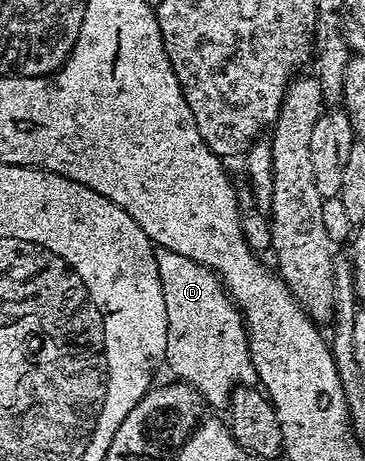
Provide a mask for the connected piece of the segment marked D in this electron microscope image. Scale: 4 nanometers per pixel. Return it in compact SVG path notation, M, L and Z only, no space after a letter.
M155 248L157 274L161 278L161 290L165 294L165 314L167 315L167 354L165 364L171 367L172 377L198 390L208 405L223 410L231 407L231 391L240 386L256 383L255 367L251 361L251 351L242 335L235 336L235 301L227 295L223 281L216 273L195 260L185 258L168 248Z

